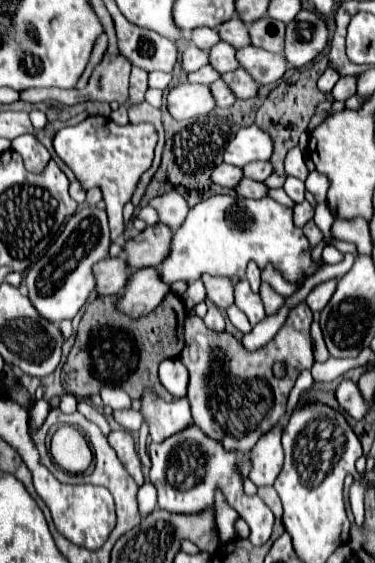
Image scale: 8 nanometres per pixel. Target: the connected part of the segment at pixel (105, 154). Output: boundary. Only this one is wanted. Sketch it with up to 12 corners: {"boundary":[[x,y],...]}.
{"boundary":[[88,117],[54,137],[58,157],[106,201],[110,237],[154,161],[152,123]]}

